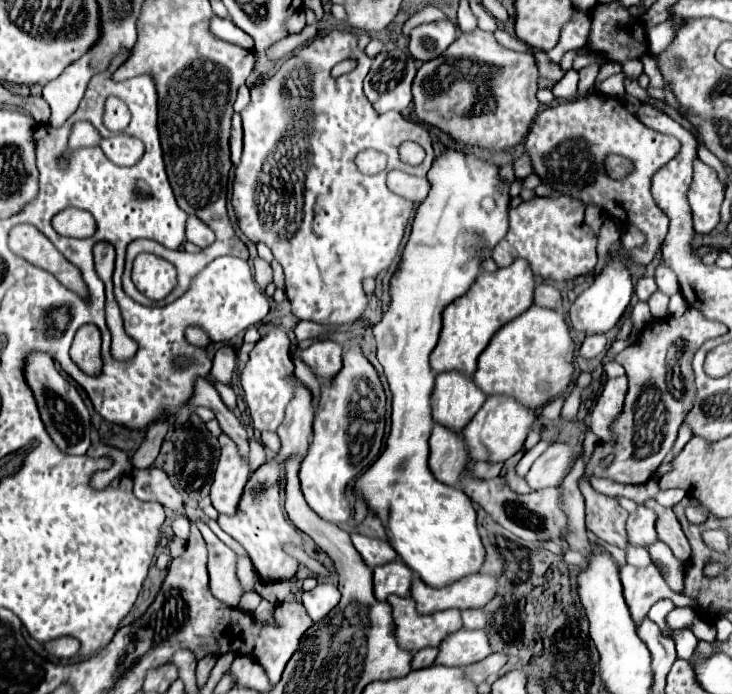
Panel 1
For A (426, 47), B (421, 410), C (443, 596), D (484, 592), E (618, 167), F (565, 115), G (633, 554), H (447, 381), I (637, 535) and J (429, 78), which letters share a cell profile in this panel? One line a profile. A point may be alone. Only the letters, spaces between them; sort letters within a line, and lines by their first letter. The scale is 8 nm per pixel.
A
B
C D
E
F
G
H
I
J

